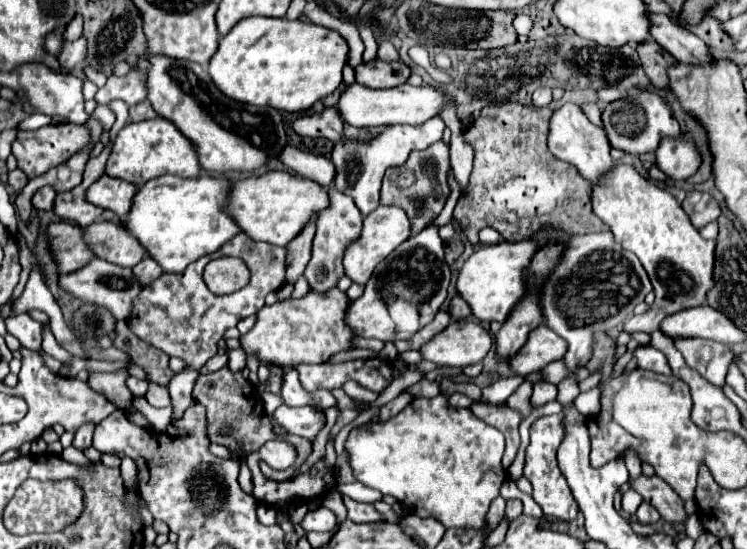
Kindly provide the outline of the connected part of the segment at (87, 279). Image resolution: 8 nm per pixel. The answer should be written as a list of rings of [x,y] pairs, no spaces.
[[[94,258],[92,262],[88,262],[84,268],[76,270],[76,272],[70,272],[70,274],[60,274],[60,280],[58,280],[60,288],[74,296],[74,298],[80,298],[80,300],[86,300],[86,302],[96,302],[96,304],[102,304],[106,308],[110,308],[110,312],[118,318],[118,320],[126,320],[126,314],[130,310],[130,302],[138,296],[140,292],[140,286],[138,286],[138,280],[132,276],[132,270],[130,268],[122,268],[122,266],[114,266],[106,260],[98,260]]]

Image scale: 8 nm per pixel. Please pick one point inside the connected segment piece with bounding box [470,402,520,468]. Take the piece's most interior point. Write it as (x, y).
(506, 420)

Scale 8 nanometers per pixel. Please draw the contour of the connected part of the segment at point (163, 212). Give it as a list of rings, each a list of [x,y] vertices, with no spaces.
[[[156,178],[136,190],[132,208],[122,226],[142,244],[146,254],[154,258],[164,272],[182,272],[198,258],[212,254],[224,242],[238,234],[240,228],[222,212],[228,180],[200,178]]]

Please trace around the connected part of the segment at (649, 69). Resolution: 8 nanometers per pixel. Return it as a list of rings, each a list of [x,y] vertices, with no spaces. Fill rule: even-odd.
[[[654,40],[644,42],[636,50],[640,54],[642,68],[650,82],[656,88],[668,88],[668,68],[676,64],[676,58],[666,54],[666,50],[662,50],[662,46],[658,46]]]

